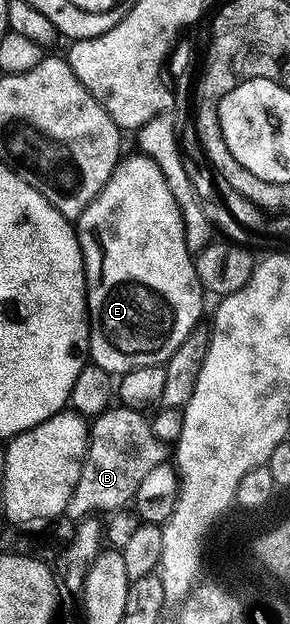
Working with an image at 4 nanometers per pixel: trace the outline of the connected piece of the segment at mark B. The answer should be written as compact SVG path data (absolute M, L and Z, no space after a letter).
M112 405L91 420L88 433L88 451L84 454L78 485L68 502L67 518L79 521L95 516L96 511L115 513L127 508L135 500L138 485L150 469L165 462L165 444L160 443L152 428L139 411L123 405Z

